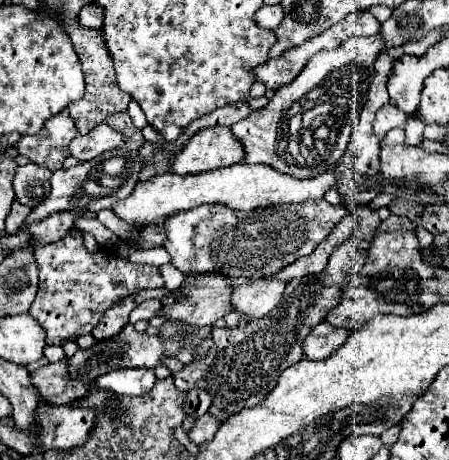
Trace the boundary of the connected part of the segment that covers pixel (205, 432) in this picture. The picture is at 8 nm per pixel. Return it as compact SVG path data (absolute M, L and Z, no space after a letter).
M204 414L204 416L200 416L200 418L198 418L196 426L188 432L188 436L190 436L190 440L192 440L192 442L202 444L202 442L206 442L206 440L212 440L212 438L214 438L214 434L216 434L216 430L218 430L218 426L220 426L220 422L218 422L216 418L210 418L208 414Z

